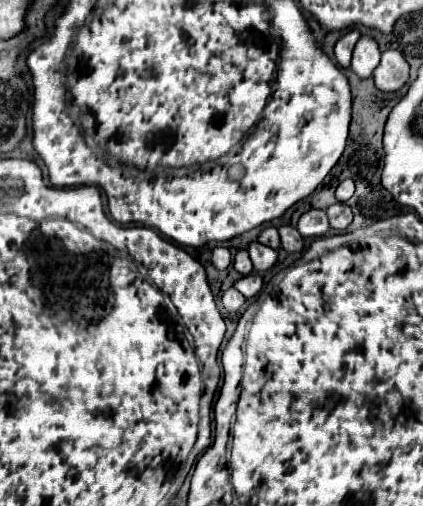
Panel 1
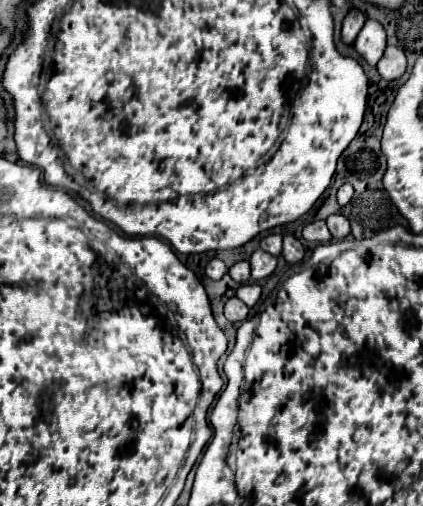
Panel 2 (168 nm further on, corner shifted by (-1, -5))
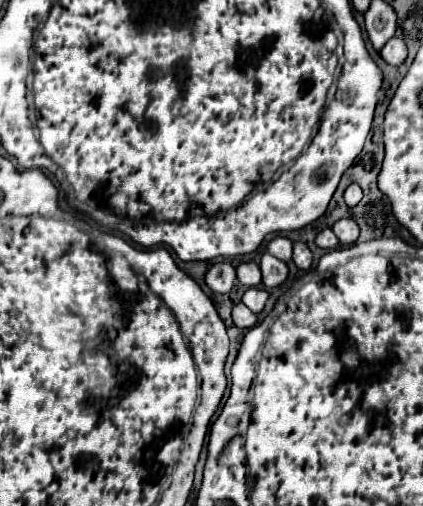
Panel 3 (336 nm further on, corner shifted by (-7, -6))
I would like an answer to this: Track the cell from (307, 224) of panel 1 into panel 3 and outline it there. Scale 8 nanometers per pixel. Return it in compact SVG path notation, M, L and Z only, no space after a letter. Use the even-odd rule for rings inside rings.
M322 229L316 237L316 245L322 249L334 249L334 247L338 247L338 237L334 235L332 229Z

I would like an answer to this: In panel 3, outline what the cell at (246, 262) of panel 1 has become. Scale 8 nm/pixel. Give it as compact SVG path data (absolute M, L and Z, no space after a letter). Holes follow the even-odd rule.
M240 263L236 269L236 275L238 275L238 281L246 287L256 287L262 281L258 263Z

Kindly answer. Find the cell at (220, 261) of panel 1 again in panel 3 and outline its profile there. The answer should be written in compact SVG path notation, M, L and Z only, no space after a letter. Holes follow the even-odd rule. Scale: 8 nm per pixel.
M220 261L220 263L214 263L208 273L206 273L206 285L214 291L214 293L228 293L232 289L236 281L236 271L230 263L226 261Z

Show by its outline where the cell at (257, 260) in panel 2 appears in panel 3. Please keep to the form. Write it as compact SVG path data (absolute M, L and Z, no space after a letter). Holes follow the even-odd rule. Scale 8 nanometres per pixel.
M264 253L260 259L260 271L262 271L262 285L264 287L276 287L280 285L286 275L288 275L288 267L284 261L272 257L270 253Z

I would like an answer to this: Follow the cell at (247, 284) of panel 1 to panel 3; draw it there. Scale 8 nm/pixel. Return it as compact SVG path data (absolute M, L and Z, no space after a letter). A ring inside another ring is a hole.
M254 287L254 289L248 289L246 293L244 293L244 297L242 297L242 303L250 309L250 311L254 311L254 313L260 313L262 309L264 309L264 305L266 305L266 299L268 299L268 293L266 293L266 289L260 289L260 287Z

